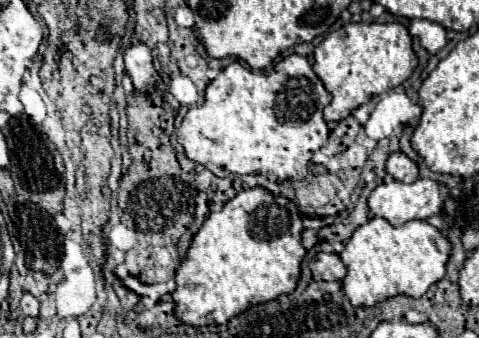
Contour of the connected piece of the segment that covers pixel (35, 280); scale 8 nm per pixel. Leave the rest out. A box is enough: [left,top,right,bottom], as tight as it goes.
[24,271,48,297]

